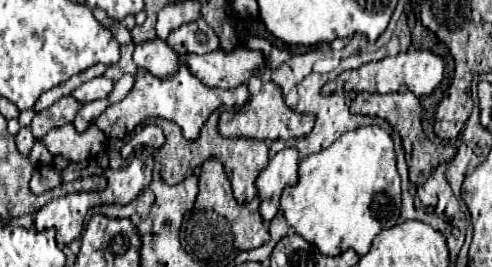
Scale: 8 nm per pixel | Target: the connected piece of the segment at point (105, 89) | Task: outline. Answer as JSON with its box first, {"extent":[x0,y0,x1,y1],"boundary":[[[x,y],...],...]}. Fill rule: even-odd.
{"extent":[71,77,113,103],"boundary":[[[95,77],[87,83],[83,83],[81,87],[77,87],[71,95],[79,101],[79,103],[89,103],[89,101],[97,101],[97,99],[105,99],[109,97],[109,93],[113,91],[113,81],[107,77]]]}

